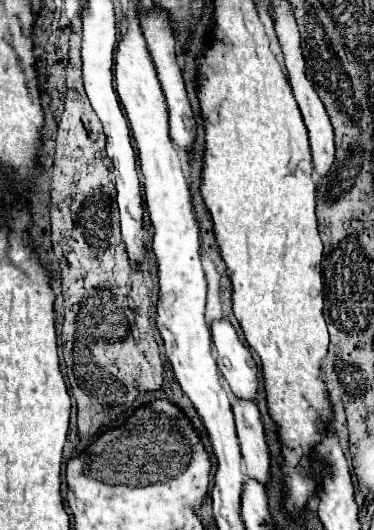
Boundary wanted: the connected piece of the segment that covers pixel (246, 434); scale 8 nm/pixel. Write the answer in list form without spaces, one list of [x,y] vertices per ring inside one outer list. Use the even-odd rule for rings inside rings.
[[[233,398],[233,416],[237,426],[237,436],[241,444],[241,454],[247,466],[247,476],[267,484],[269,480],[269,450],[263,436],[263,424],[257,406],[251,400]]]

